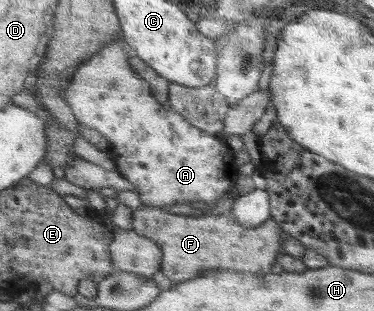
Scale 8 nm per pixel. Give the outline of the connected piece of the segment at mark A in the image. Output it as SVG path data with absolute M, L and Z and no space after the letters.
M124 42L112 44L96 54L92 62L86 62L86 70L78 70L66 98L84 125L98 130L110 140L110 153L118 160L123 175L139 188L146 205L165 208L167 204L188 204L194 200L210 203L237 184L232 182L232 176L237 175L235 156L228 156L228 148L217 135L212 136L187 120L180 120L180 114L166 112L158 104L152 96L150 82L134 70Z

